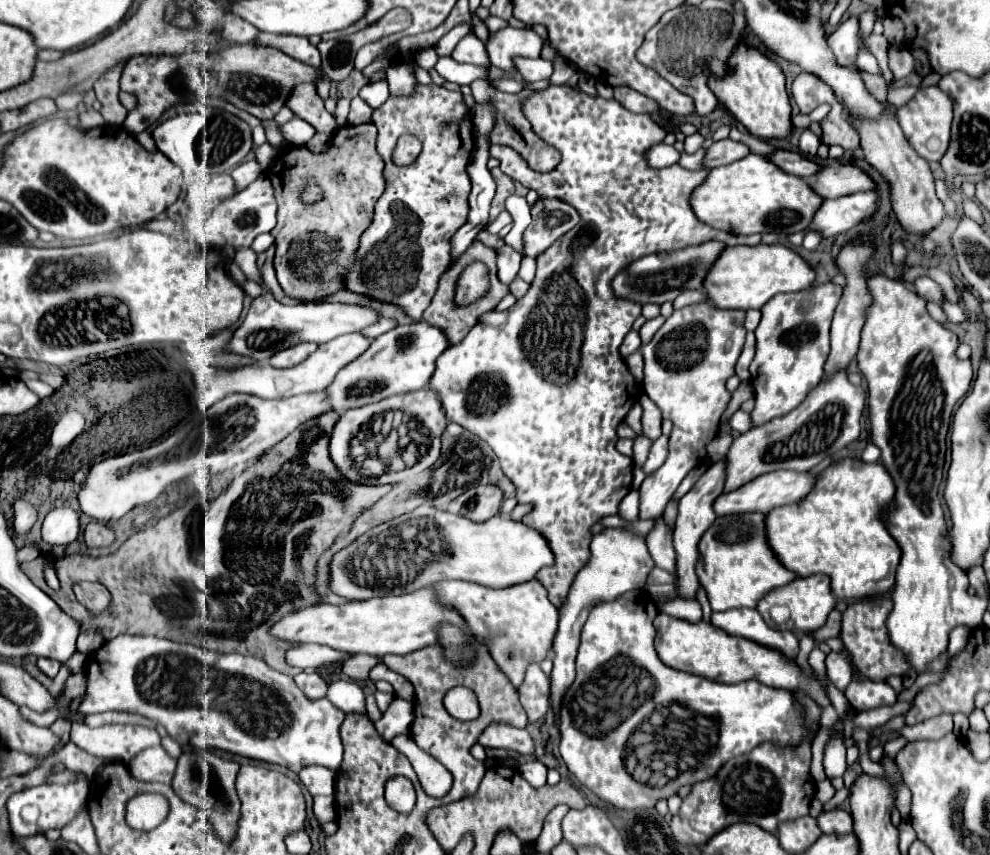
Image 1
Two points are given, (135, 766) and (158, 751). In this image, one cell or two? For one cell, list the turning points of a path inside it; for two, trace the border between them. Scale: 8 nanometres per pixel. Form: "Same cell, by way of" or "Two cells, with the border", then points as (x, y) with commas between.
Same cell, by way of (138, 763)

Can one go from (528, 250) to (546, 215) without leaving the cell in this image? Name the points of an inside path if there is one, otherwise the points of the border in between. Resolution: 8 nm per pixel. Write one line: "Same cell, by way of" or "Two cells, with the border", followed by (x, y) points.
Same cell, by way of (541, 232)

